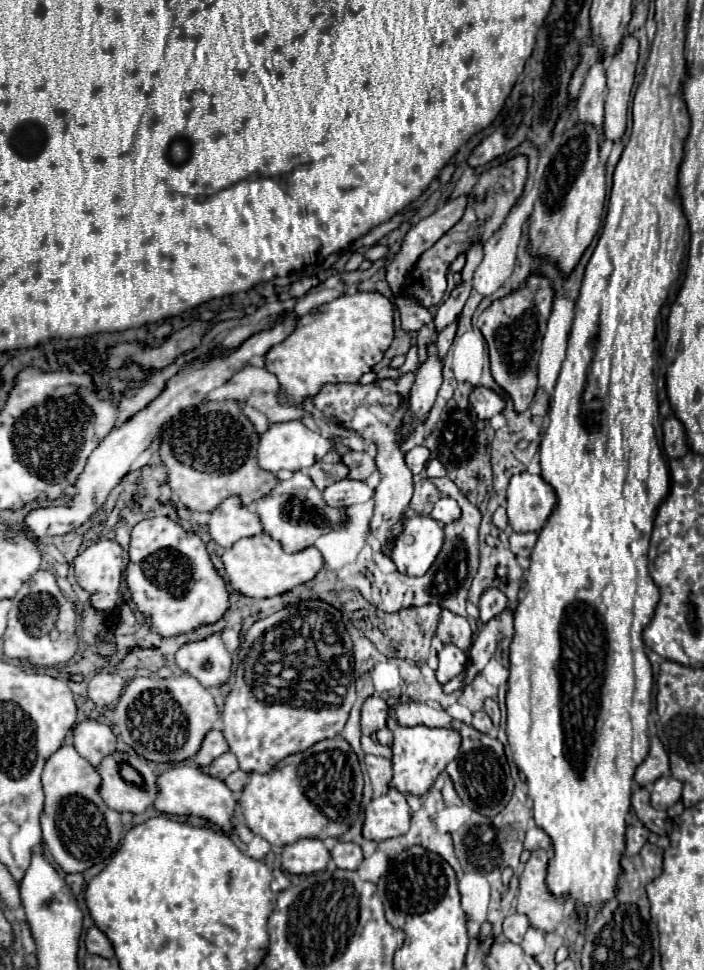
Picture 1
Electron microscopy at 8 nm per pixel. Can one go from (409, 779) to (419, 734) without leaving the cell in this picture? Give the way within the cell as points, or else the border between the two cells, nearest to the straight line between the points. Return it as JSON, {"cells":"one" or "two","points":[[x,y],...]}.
{"cells":"one","points":[[415,757]]}

